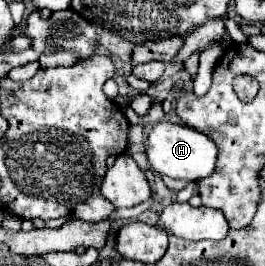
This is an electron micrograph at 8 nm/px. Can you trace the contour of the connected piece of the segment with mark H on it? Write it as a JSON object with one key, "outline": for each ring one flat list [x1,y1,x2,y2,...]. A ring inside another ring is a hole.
{"outline":[[165,120,165,122,155,124,147,138,147,160,153,166,153,170,159,172,161,176,197,182,197,180,209,178,215,172,217,146,209,136,205,136,189,126]]}

